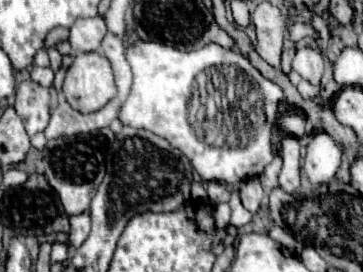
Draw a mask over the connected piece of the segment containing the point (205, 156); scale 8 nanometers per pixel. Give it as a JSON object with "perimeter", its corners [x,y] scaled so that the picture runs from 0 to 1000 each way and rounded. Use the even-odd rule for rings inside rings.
{"perimeter":[[[375,154],[369,169],[347,176],[347,221],[364,243],[369,301],[353,368],[331,404],[331,449],[364,471],[413,478],[457,507],[474,537],[490,537],[490,551],[523,581],[556,662],[656,676],[667,662],[716,647],[722,625],[749,596],[755,551],[744,515],[766,382],[777,368],[777,331],[727,287],[661,191],[623,184],[601,162],[562,169],[540,191],[496,191],[441,154]],[[545,272],[579,272],[579,397],[562,375],[573,353],[567,301],[556,301],[556,279]]]}

